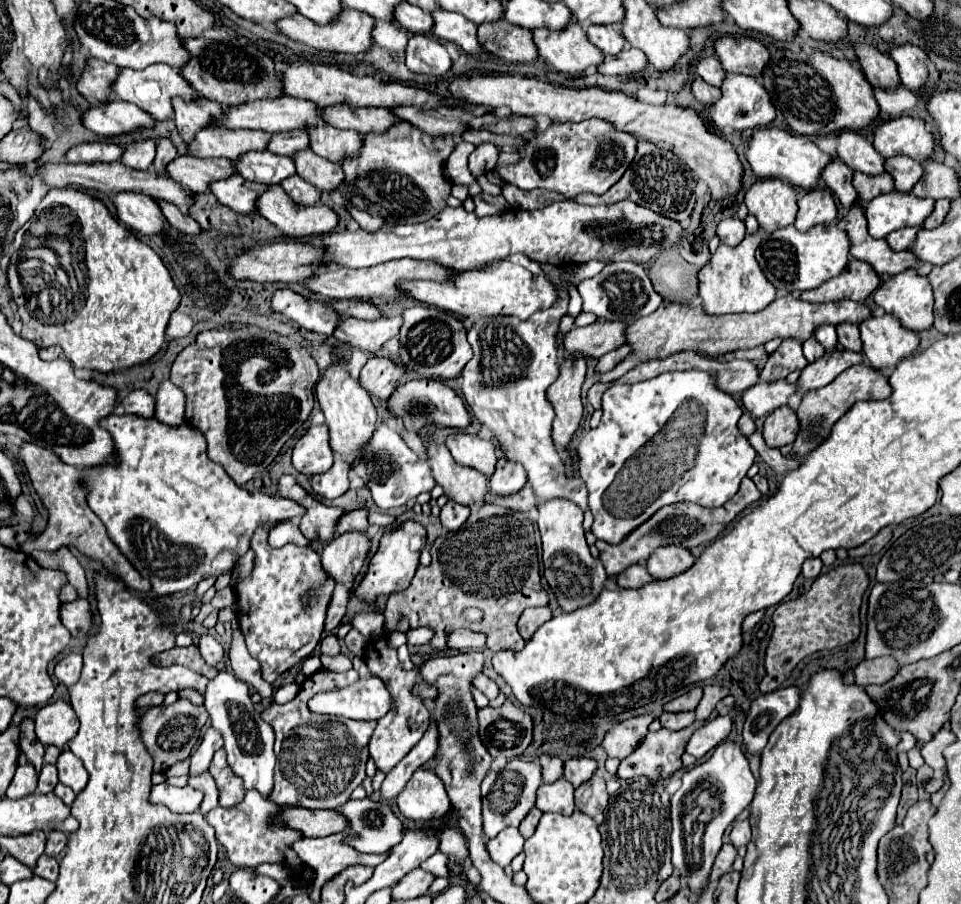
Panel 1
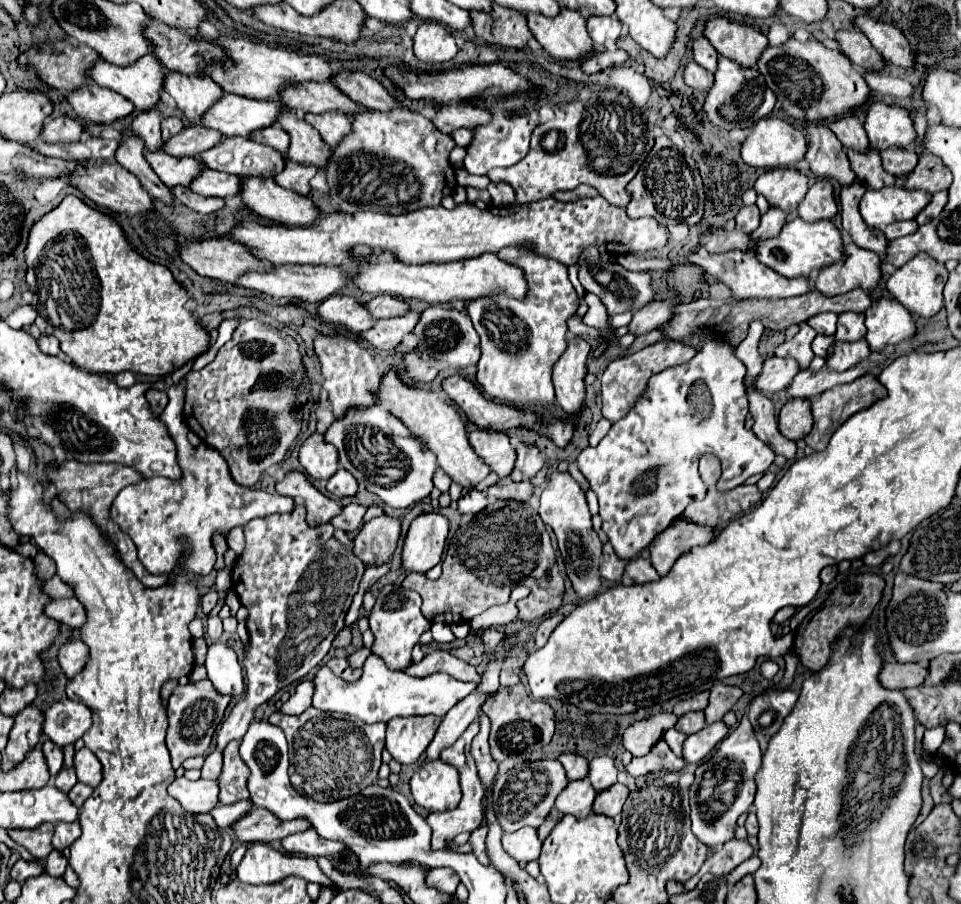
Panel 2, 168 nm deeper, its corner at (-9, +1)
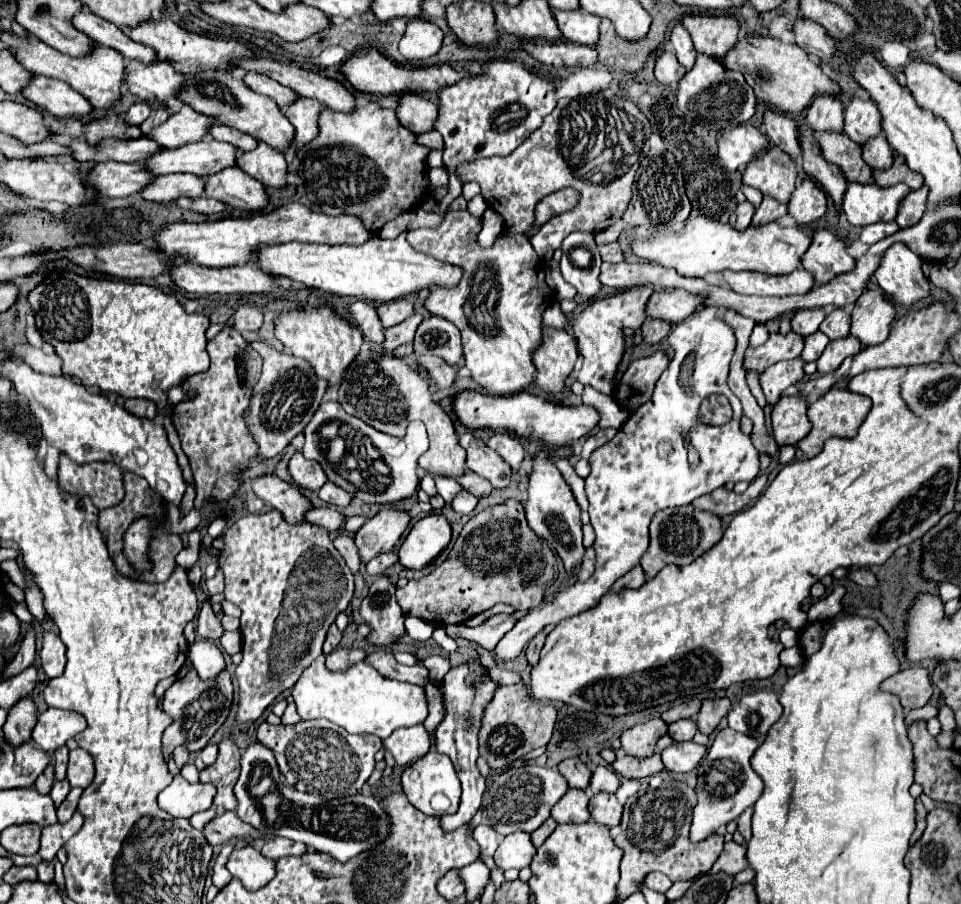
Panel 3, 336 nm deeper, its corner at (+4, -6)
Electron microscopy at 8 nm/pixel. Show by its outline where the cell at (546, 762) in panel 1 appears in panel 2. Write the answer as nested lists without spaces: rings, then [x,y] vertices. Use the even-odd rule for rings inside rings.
[[[561,754],[557,760],[563,764],[569,780],[581,780],[581,778],[585,778],[587,760],[583,756],[579,756],[579,754]]]

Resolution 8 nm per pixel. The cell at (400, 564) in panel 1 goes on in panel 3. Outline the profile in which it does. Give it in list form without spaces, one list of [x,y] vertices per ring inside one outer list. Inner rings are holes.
[[[430,513],[420,519],[404,539],[398,555],[406,569],[424,569],[436,555],[448,547],[452,527],[442,513]]]

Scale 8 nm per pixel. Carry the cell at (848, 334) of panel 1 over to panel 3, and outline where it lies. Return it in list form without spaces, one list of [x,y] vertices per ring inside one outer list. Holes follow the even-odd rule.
[[[832,309],[824,319],[824,323],[820,325],[820,331],[830,339],[840,339],[850,335],[850,315],[844,309]]]

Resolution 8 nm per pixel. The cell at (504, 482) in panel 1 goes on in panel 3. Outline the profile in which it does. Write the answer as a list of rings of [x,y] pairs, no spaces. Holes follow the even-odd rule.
[[[494,431],[488,439],[488,447],[498,451],[502,459],[512,467],[512,471],[518,471],[522,459],[524,459],[524,449],[518,441],[518,437],[510,431]]]

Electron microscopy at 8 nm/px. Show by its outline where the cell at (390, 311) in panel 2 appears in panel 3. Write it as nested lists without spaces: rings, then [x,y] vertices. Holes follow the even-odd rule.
[[[396,299],[396,301],[390,301],[390,303],[382,303],[378,307],[380,321],[384,323],[386,329],[402,323],[412,313],[414,313],[414,301],[412,299]]]

